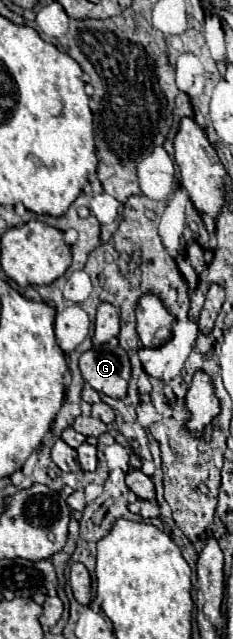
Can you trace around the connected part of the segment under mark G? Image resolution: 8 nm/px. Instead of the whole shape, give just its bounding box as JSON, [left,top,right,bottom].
[80,339,130,399]

